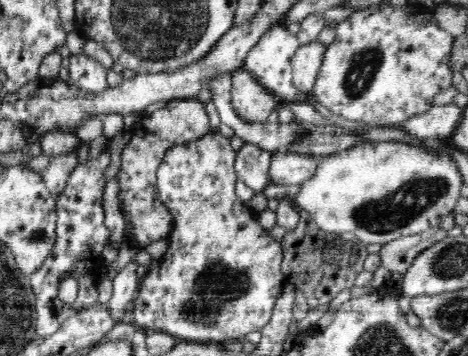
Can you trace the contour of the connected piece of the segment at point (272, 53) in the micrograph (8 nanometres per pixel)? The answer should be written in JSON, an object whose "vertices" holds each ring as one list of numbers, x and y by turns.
{"vertices":[[273,26,270,30,267,30,266,33,261,36,261,39,259,39,259,41,251,48,251,51,249,51,247,57,244,59,244,67,241,67,241,69,245,69,251,75,254,75,254,78,269,93,277,97,278,100,284,98,288,101,308,103,313,105,315,109,326,118,338,120,338,118,326,107,323,107,323,105,317,102,311,93,300,93,292,84,292,65,290,64,290,61,300,46,301,45,298,42,298,37,295,34,292,35,289,33,285,26]]}

